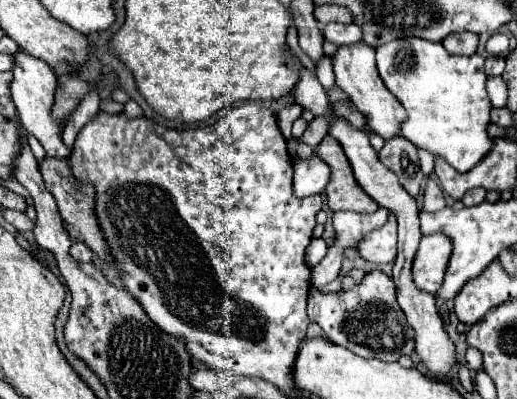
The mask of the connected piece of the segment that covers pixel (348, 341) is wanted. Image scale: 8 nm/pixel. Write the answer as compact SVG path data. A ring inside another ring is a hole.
M381 271L367 273L363 281L349 291L323 293L313 287L307 305L309 319L321 325L329 341L339 343L361 357L375 357L381 361L387 357L389 361L397 361L399 355L409 355L415 349L411 329L407 329L403 311L395 301L395 285L391 277Z

